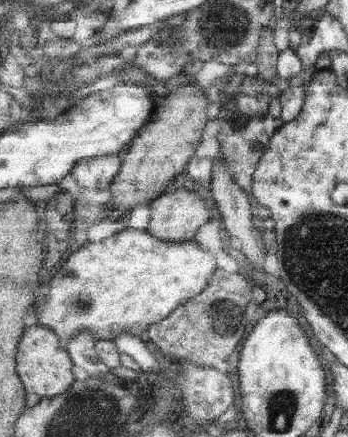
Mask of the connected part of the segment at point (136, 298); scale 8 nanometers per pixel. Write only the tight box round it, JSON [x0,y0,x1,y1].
[38,227,219,348]

